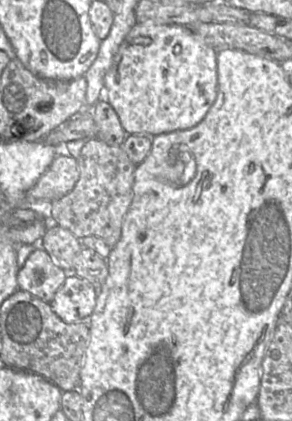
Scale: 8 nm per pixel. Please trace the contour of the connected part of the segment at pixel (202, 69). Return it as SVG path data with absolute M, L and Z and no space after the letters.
M146 21L136 23L121 43L104 76L102 99L113 107L127 135L156 136L199 124L216 100L217 93L217 50L193 33L191 26Z

